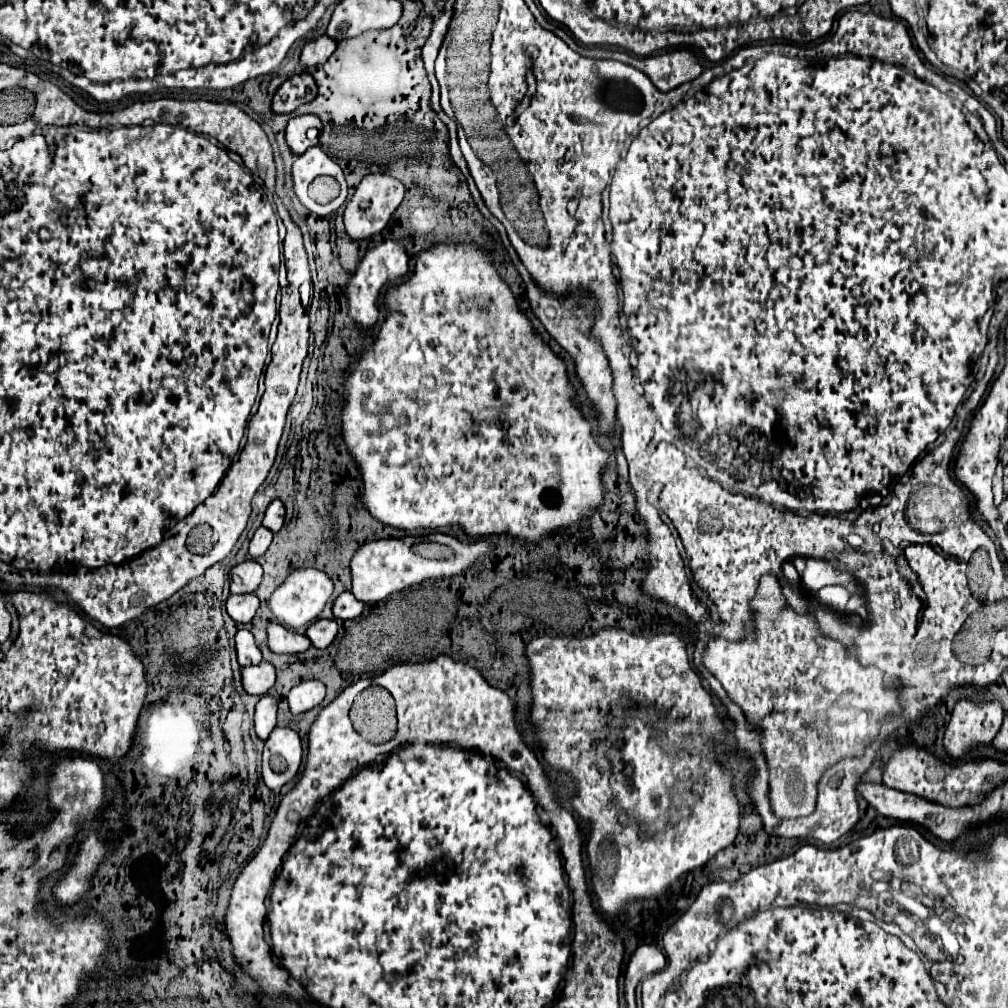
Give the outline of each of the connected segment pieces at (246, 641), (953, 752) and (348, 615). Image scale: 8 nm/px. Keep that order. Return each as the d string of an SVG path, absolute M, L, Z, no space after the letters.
M247 629L237 631L235 645L237 645L237 659L239 659L241 667L249 667L249 665L259 665L261 663L261 651L259 651L253 635Z
M959 699L945 731L945 749L951 757L961 757L977 743L991 743L1003 721L1001 701Z
M345 591L345 593L341 593L335 599L335 603L333 603L333 615L337 619L355 619L355 617L359 617L363 613L363 607L365 605L361 601L357 601L353 593Z

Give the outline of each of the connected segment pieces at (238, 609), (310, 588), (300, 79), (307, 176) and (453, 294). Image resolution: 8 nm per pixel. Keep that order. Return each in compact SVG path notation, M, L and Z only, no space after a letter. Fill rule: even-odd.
M231 595L227 599L227 613L237 623L249 623L259 609L257 595Z
M299 569L299 571L293 571L283 581L283 585L279 587L279 591L275 591L275 595L271 595L269 605L281 625L285 625L289 629L299 629L303 625L313 623L319 617L319 613L323 611L331 593L333 593L333 581L327 577L327 573L323 573L319 569Z
M299 73L289 77L273 97L275 113L291 113L303 103L309 103L317 95L317 85L309 73Z
M319 145L317 147L309 147L303 155L299 155L295 159L295 163L293 163L293 187L295 187L295 193L297 193L299 201L311 213L317 213L317 215L333 213L347 199L347 183L345 183L345 175L341 171L341 167ZM317 175L331 175L331 177L335 177L341 183L341 195L339 195L337 207L323 207L323 205L319 205L319 203L315 203L313 199L307 197L307 187Z
M433 245L429 251L419 253L413 277L391 289L385 297L385 303L387 319L375 343L365 349L357 367L345 379L347 405L343 409L343 439L363 473L363 503L375 519L405 531L415 531L421 527L435 529L441 525L461 525L471 537L509 533L527 543L539 543L545 533L567 527L581 517L589 517L593 509L603 503L599 473L607 463L607 451L595 445L589 423L571 401L573 387L567 381L565 363L533 333L531 321L517 309L511 289L499 279L487 253L475 245Z

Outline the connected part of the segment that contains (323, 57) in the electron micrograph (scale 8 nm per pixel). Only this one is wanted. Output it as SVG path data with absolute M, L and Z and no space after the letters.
M321 35L315 41L309 41L301 53L301 65L311 67L311 65L325 63L331 57L331 53L335 51L335 45L337 45L337 41L329 39L327 35Z

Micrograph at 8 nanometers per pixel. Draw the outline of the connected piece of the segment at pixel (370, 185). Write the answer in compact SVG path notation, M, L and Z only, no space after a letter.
M369 173L361 179L361 183L355 189L353 199L349 201L345 213L343 213L343 221L345 221L345 231L349 233L351 239L367 239L375 233L379 233L389 217L393 215L393 211L401 205L405 195L405 187L399 179L391 177L391 175L383 175L383 173Z

